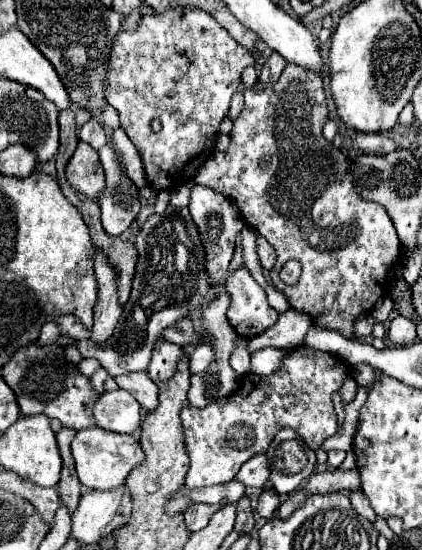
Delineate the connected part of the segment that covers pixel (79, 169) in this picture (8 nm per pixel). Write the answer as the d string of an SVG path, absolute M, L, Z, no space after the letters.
M79 143L71 161L67 163L65 177L73 191L83 193L91 201L99 201L105 187L105 171L97 157L97 151L87 143Z

